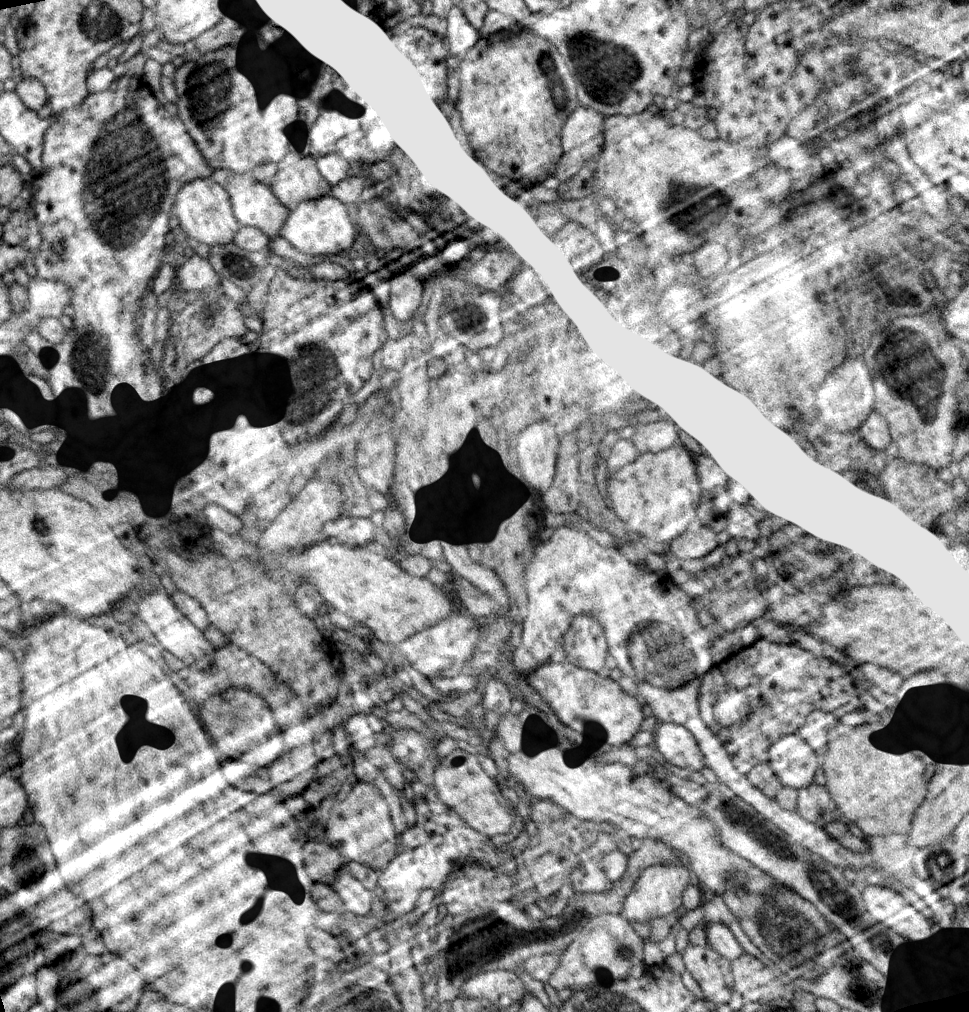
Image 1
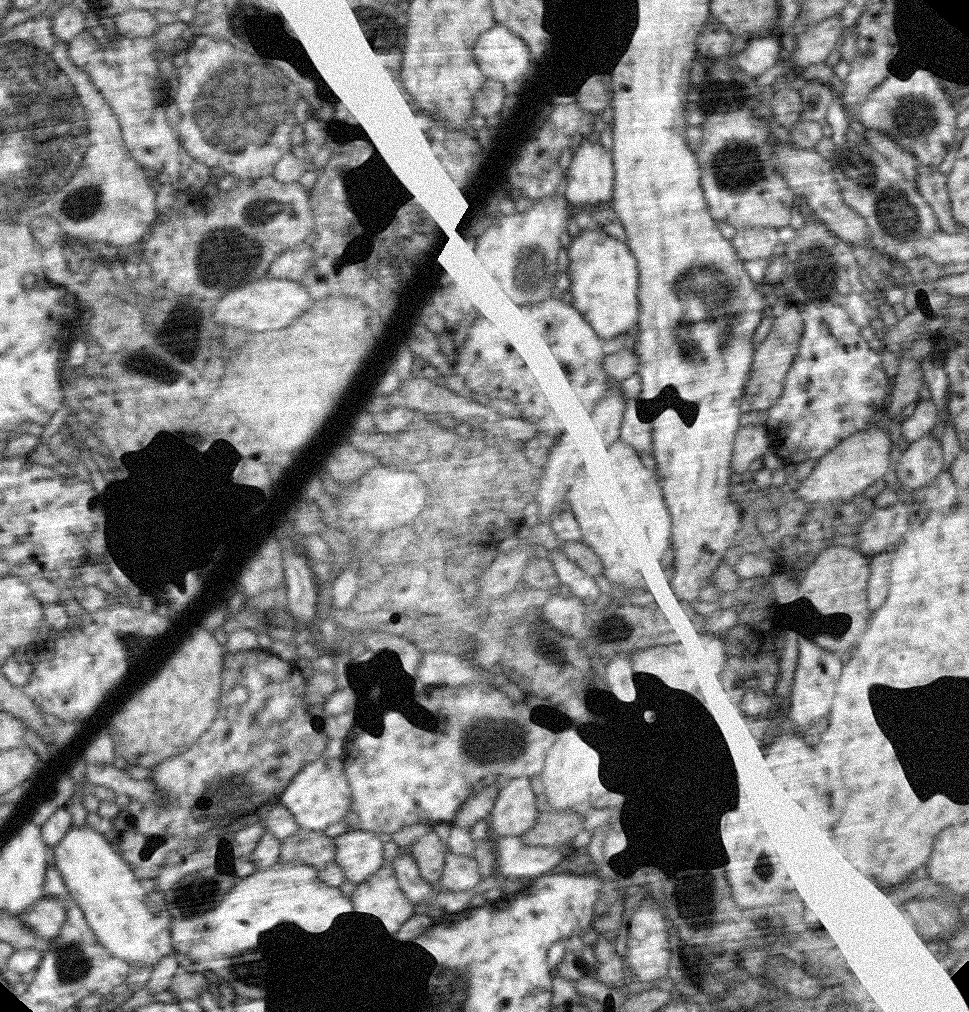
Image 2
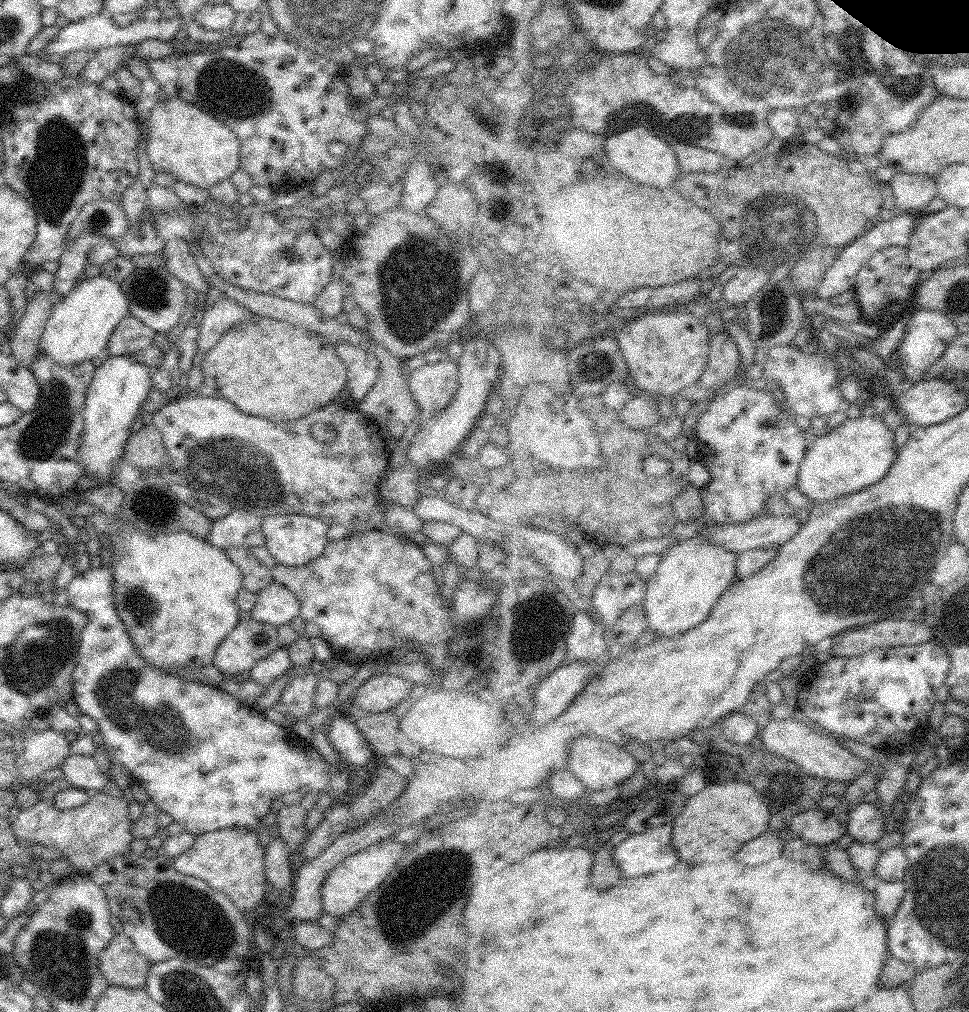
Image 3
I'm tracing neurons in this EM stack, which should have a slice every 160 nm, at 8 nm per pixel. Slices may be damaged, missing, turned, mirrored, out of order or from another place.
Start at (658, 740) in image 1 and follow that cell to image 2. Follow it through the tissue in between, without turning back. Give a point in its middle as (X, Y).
(592, 173)

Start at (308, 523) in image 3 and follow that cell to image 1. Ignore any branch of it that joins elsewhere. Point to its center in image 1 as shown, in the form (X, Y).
(320, 225)

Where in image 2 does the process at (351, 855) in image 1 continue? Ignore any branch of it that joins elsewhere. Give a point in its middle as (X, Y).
(855, 465)

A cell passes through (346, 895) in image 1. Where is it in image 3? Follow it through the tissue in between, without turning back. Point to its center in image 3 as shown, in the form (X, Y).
(866, 825)

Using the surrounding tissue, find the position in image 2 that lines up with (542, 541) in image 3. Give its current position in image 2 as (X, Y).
(464, 586)

